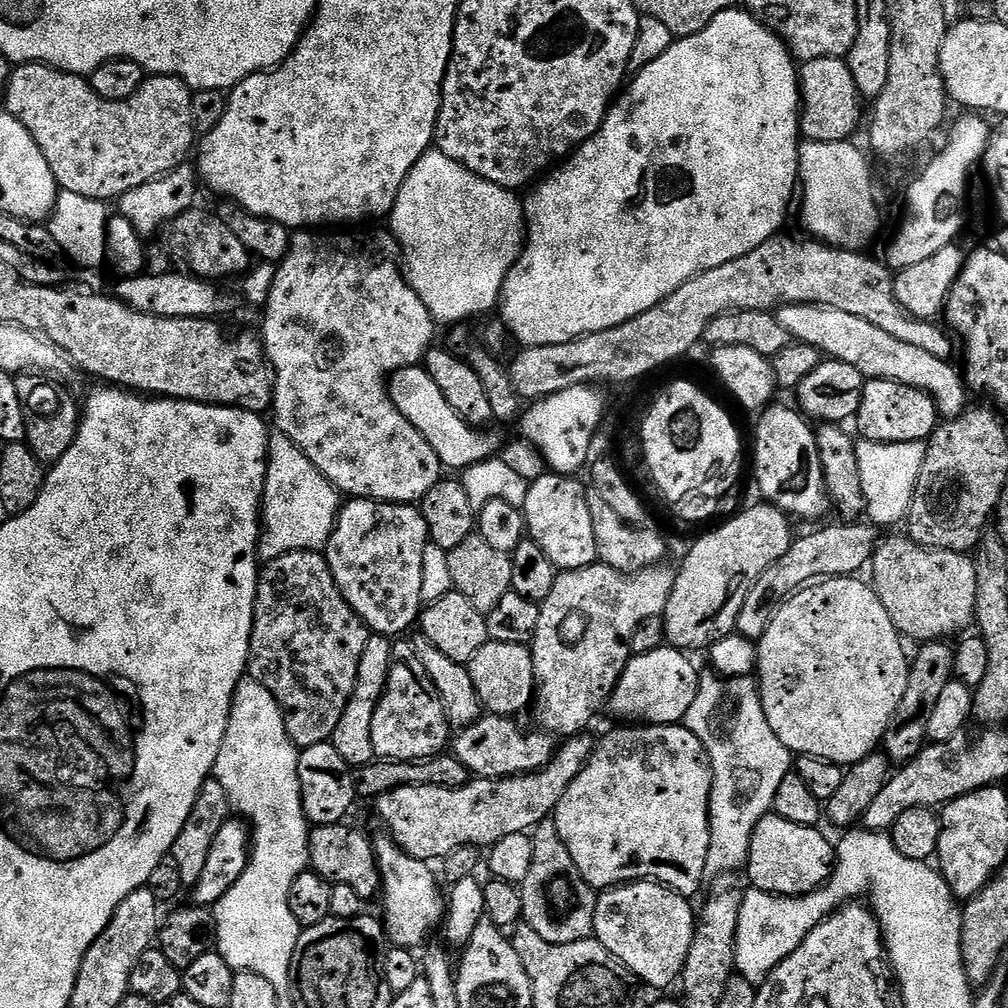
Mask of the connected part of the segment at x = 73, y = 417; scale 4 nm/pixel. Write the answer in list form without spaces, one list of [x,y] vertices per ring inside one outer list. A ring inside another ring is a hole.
[[[25,372],[15,377],[20,404],[24,408],[25,441],[38,460],[48,466],[60,460],[73,444],[79,424],[78,402],[55,375]]]

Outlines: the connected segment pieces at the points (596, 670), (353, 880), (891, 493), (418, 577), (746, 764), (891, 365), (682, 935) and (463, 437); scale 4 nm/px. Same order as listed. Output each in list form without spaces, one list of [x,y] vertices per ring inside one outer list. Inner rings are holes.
[[[599,562],[585,568],[561,571],[554,582],[554,590],[539,601],[538,630],[530,641],[534,658],[536,690],[534,709],[541,729],[553,734],[580,734],[584,728],[607,705],[618,678],[630,659],[632,635],[638,630],[638,622],[646,618],[663,616],[666,602],[670,602],[670,590],[674,590],[677,569],[668,562],[649,564],[637,572],[619,572],[608,564]]]
[[[348,822],[338,824],[317,824],[308,833],[308,863],[311,871],[333,884],[354,886],[366,902],[371,896],[379,897],[382,892],[380,863],[376,861],[376,849],[373,841],[368,840],[364,832],[351,828]]]
[[[861,439],[856,445],[858,467],[862,474],[865,494],[866,516],[873,525],[896,524],[905,519],[914,498],[918,474],[926,458],[927,443],[918,442],[874,442]]]
[[[352,498],[341,507],[332,527],[330,538],[326,542],[328,565],[338,582],[338,590],[346,602],[362,618],[362,622],[375,635],[389,638],[399,637],[408,627],[420,619],[422,605],[422,554],[430,543],[426,518],[419,507],[411,503],[389,504],[383,500],[365,500]]]
[[[701,675],[700,693],[682,721],[708,751],[712,763],[712,793],[708,803],[710,850],[705,877],[739,873],[747,865],[754,826],[773,811],[774,794],[794,768],[794,753],[770,730],[762,710],[760,685],[752,676]]]
[[[786,304],[776,312],[776,317],[778,322],[782,322],[782,326],[786,326],[793,340],[810,344],[821,354],[827,354],[831,359],[841,360],[854,366],[865,378],[897,380],[927,392],[932,401],[936,403],[937,413],[941,417],[959,416],[965,408],[969,407],[968,395],[970,392],[966,387],[966,380],[961,369],[957,365],[955,368],[955,363],[938,358],[934,354],[930,354],[929,351],[922,350],[919,346],[912,346],[910,342],[902,342],[901,339],[894,338],[886,330],[874,326],[874,322],[866,322],[866,318],[854,318],[854,314],[846,314],[846,310],[834,310],[834,306],[826,306],[825,304]]]
[[[637,880],[601,891],[596,898],[596,913],[592,927],[595,939],[600,939],[599,947],[616,960],[620,960],[640,981],[641,985],[652,988],[668,988],[681,979],[684,963],[690,954],[690,946],[696,933],[697,913],[692,912],[689,897],[658,884],[654,880]]]
[[[405,366],[392,373],[388,381],[388,392],[392,395],[394,406],[398,406],[398,410],[411,422],[414,430],[418,430],[418,434],[422,434],[422,438],[426,438],[426,442],[430,442],[434,454],[438,454],[441,465],[445,469],[457,468],[457,470],[463,470],[472,464],[480,464],[495,453],[492,452],[496,448],[495,438],[490,433],[484,432],[488,430],[481,430],[458,415],[454,406],[450,406],[450,402],[446,402],[446,398],[442,398],[442,390],[438,390],[434,378],[430,378],[430,374],[423,366]]]

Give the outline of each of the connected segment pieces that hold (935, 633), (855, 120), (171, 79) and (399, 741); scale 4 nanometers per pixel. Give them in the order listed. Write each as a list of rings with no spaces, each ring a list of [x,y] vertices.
[[[901,534],[888,536],[885,540],[883,537],[877,543],[870,561],[871,568],[870,586],[876,591],[882,606],[886,606],[886,614],[890,614],[890,622],[894,622],[901,637],[927,642],[952,638],[948,636],[973,627],[978,574],[971,555],[945,548],[924,548],[915,544],[911,536]]]
[[[839,56],[805,60],[799,65],[800,74],[800,131],[807,139],[820,142],[848,140],[860,124],[862,97],[850,72],[847,59]]]
[[[18,64],[11,70],[13,72],[12,77],[8,80],[8,101],[6,101],[8,113],[14,118],[18,118],[18,122],[22,122],[22,126],[26,126],[26,130],[30,130],[30,134],[34,138],[34,142],[38,142],[42,154],[46,154],[46,162],[50,162],[50,170],[54,174],[57,185],[63,191],[82,194],[86,198],[94,198],[105,202],[115,201],[124,192],[142,186],[147,180],[154,180],[157,176],[165,176],[166,173],[174,171],[179,164],[183,164],[189,159],[188,151],[191,148],[193,151],[194,141],[198,136],[196,124],[192,120],[193,89],[189,88],[183,80],[179,80],[176,76],[149,75],[144,83],[140,85],[140,89],[130,98],[107,100],[92,89],[91,83],[85,77],[76,76],[72,72],[61,72],[60,69],[46,64]]]
[[[397,639],[392,646],[392,665],[388,681],[378,710],[374,710],[374,723],[370,730],[374,750],[382,760],[430,760],[439,756],[449,747],[450,725],[442,698],[418,658],[415,643]]]

